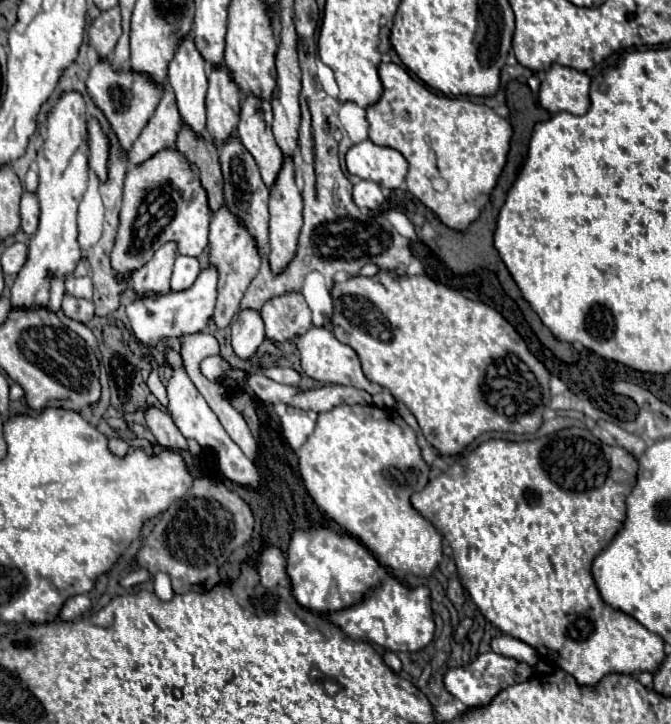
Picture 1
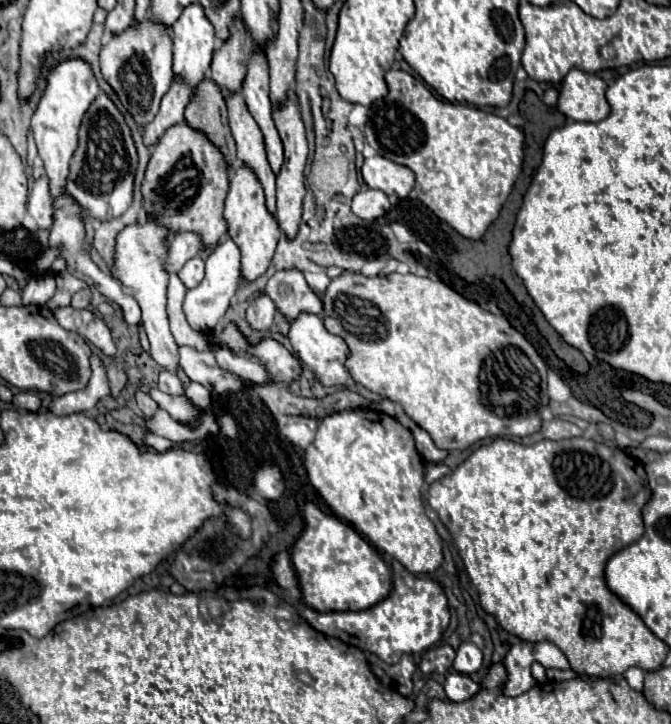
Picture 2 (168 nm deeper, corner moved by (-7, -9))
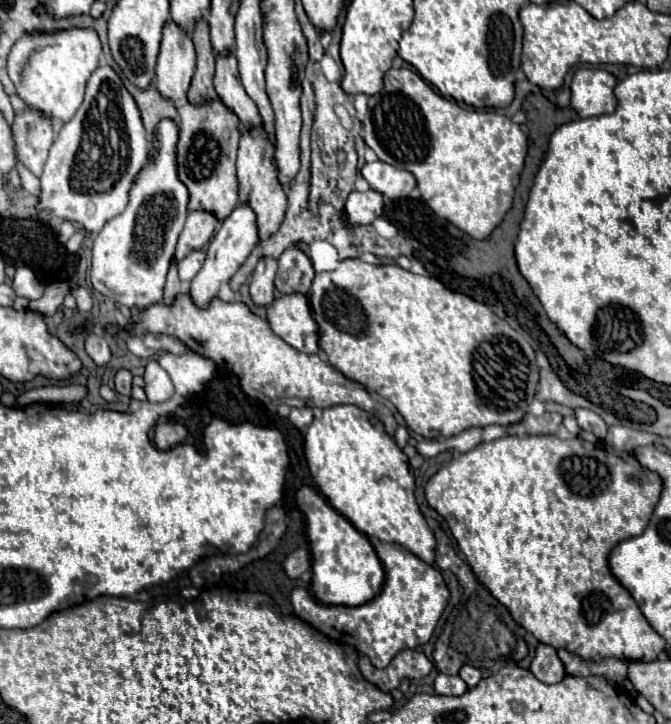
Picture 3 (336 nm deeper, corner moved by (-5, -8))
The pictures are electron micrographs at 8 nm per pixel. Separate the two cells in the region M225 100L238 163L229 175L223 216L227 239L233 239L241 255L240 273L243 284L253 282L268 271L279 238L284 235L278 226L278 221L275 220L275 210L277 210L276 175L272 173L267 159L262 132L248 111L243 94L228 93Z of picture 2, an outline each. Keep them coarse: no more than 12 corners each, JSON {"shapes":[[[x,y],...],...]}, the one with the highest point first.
{"shapes":[[[243,94],[225,97],[237,161],[249,167],[275,215],[275,181],[264,138]],[[237,163],[223,211],[241,283],[263,276],[284,237],[260,182]]]}

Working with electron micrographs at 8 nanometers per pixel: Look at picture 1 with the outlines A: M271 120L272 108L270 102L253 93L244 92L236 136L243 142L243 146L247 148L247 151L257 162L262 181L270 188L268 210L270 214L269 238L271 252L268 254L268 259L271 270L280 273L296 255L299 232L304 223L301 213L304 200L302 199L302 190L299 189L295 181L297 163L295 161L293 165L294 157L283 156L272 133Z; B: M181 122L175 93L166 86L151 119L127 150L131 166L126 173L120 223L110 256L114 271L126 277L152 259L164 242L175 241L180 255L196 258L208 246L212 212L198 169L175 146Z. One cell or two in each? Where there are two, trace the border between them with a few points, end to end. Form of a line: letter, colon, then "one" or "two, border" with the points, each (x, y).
A: two, border (284, 156), (282, 165), (270, 188)
B: two, border (174, 146), (167, 145), (154, 152), (145, 160), (131, 165)

